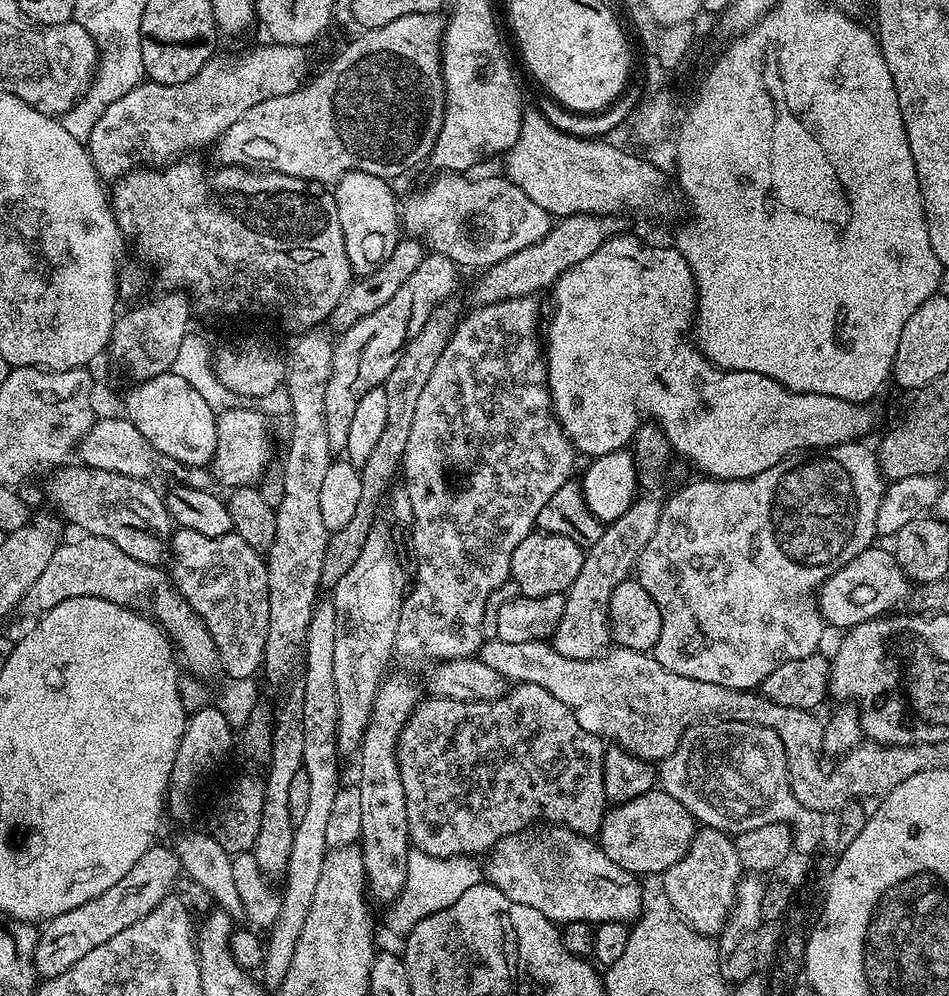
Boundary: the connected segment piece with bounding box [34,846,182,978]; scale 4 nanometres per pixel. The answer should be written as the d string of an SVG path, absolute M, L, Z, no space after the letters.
M153 846L130 866L129 872L110 886L110 890L102 890L98 898L90 898L82 906L74 910L66 910L66 914L58 914L47 921L40 932L40 941L36 943L36 959L34 967L41 977L51 978L65 972L78 958L90 954L94 946L102 946L102 942L110 942L114 934L122 934L126 926L134 926L138 918L146 918L150 910L154 910L163 900L169 899L168 891L177 887L182 871L179 858L171 847Z

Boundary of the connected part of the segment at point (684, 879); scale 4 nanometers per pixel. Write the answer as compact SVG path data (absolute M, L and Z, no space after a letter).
M701 827L684 857L663 872L662 894L677 916L685 920L695 932L701 936L716 938L732 912L736 888L741 879L742 869L733 837L716 828Z

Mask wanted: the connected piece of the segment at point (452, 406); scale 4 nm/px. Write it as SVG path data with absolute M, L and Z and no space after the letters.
M535 295L518 296L509 298L509 300L499 300L496 304L486 304L481 308L472 308L467 314L461 315L456 327L453 330L452 337L449 339L448 345L442 351L441 357L438 358L437 365L434 366L433 373L430 374L429 381L422 389L422 394L418 397L418 406L415 407L414 422L411 423L410 436L406 441L405 452L402 461L402 475L404 474L404 488L408 491L406 503L414 508L414 520L411 524L412 531L412 548L414 553L414 573L416 572L416 581L411 581L410 587L407 589L404 605L400 611L398 618L398 630L396 631L395 651L400 652L404 656L413 656L416 660L428 660L427 662L439 662L441 660L466 660L475 657L479 653L481 644L484 643L483 634L483 616L487 610L487 600L491 594L498 590L503 583L510 579L511 572L511 554L518 546L518 542L522 542L522 538L526 538L536 528L536 519L542 510L542 506L546 506L546 502L550 502L550 494L554 494L554 490L558 490L564 484L569 483L573 479L572 463L578 459L577 453L574 451L572 444L568 440L568 436L564 433L564 428L560 425L560 421L556 418L556 413L552 411L552 395L548 393L548 369L546 367L546 356L542 351L542 320L540 324L540 304L536 301Z

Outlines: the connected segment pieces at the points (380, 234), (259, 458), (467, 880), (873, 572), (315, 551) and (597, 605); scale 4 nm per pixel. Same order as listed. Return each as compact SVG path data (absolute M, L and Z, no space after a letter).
M345 171L334 184L338 222L342 222L346 242L346 258L350 258L352 271L360 278L385 264L402 238L402 212L388 184L391 183L385 177L350 171Z
M235 406L217 415L215 453L210 461L213 479L226 488L255 485L266 470L272 456L267 417L259 409Z
M409 851L404 885L389 907L393 907L388 912L389 930L399 938L407 937L422 918L449 908L454 901L462 898L462 894L466 894L466 890L470 890L470 886L481 883L482 872L478 864L476 868L474 861L475 859L466 856L438 858L425 852Z
M887 547L867 548L858 558L846 562L834 575L824 581L818 589L820 615L829 625L839 630L854 628L856 625L875 620L891 613L896 603L903 601L910 591L910 581L898 566L896 557Z
M313 330L301 332L295 337L292 344L292 353L286 356L286 389L290 396L292 412L292 441L288 444L288 453L284 456L284 481L285 494L282 504L276 510L276 537L274 546L266 554L268 565L268 593L270 594L270 626L266 638L266 650L264 651L264 663L262 665L262 676L265 676L276 688L284 688L281 694L281 704L275 709L275 724L273 726L273 745L270 746L270 758L266 763L268 777L262 781L264 789L264 801L262 802L262 823L258 826L258 838L254 838L254 846L251 854L263 870L265 877L279 877L288 868L290 858L290 846L294 842L294 830L296 825L290 818L290 785L294 774L302 771L304 766L304 755L302 754L302 742L304 741L304 681L302 679L302 665L304 662L304 643L306 642L306 630L310 626L310 618L316 609L316 602L321 595L322 587L322 560L323 552L326 550L328 532L321 515L321 485L325 479L326 470L334 461L332 447L326 434L326 386L330 380L332 369L332 350L334 347L333 337L328 337L327 331Z
M640 436L640 464L635 467L636 482L640 493L633 500L630 510L626 510L626 514L622 514L622 518L611 521L605 527L602 538L598 538L598 542L594 542L594 546L585 551L582 574L578 574L575 582L568 587L564 598L562 622L558 622L556 632L550 638L550 643L558 650L558 654L562 654L566 658L588 660L591 656L599 656L609 647L608 603L616 587L633 575L646 542L650 542L650 538L654 538L654 530L658 528L658 518L664 509L662 503L666 496L666 491L664 492L664 467L668 464L668 456L670 457L668 439L660 440L660 436Z

